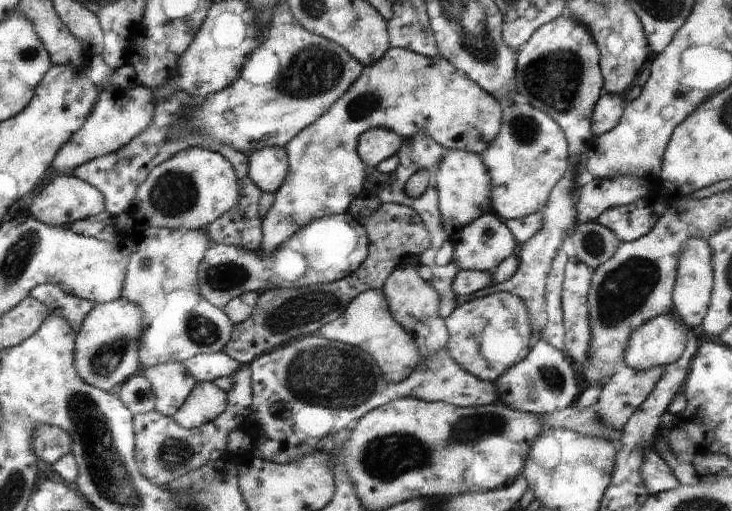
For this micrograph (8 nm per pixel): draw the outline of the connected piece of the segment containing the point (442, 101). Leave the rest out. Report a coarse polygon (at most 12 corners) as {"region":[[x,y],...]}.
{"region":[[391,47],[285,146],[270,255],[365,193],[359,138],[483,154],[503,105],[444,57]]}

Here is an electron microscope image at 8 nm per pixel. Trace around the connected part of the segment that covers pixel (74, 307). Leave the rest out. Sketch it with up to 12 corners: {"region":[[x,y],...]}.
{"region":[[52,283],[30,296],[50,315],[65,319],[75,333],[97,305]]}

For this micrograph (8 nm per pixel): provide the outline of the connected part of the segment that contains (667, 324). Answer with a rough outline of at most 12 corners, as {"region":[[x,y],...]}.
{"region":[[654,317],[632,334],[628,366],[666,367],[682,356],[685,330]]}

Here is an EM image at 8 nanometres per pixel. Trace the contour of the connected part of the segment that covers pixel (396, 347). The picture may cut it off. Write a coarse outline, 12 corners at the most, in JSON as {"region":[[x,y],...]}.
{"region":[[368,289],[319,334],[367,352],[391,383],[421,362],[416,340]]}

